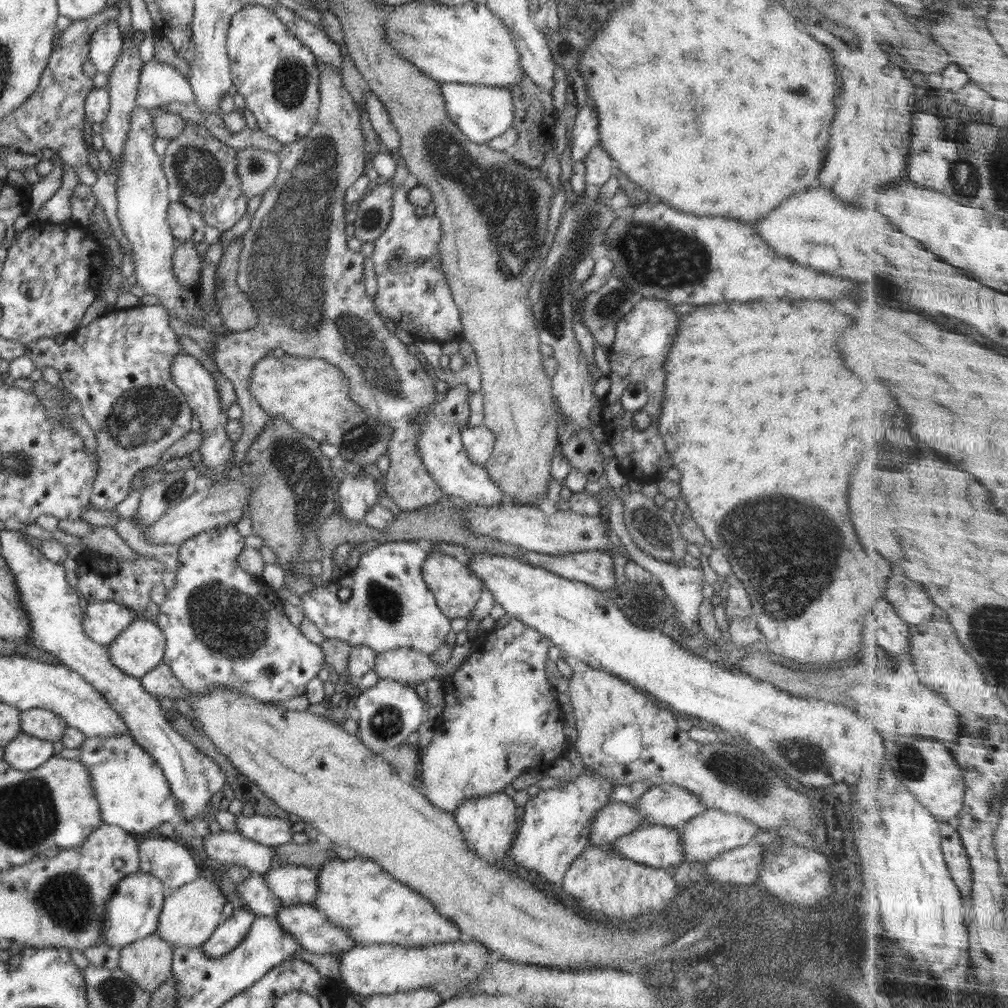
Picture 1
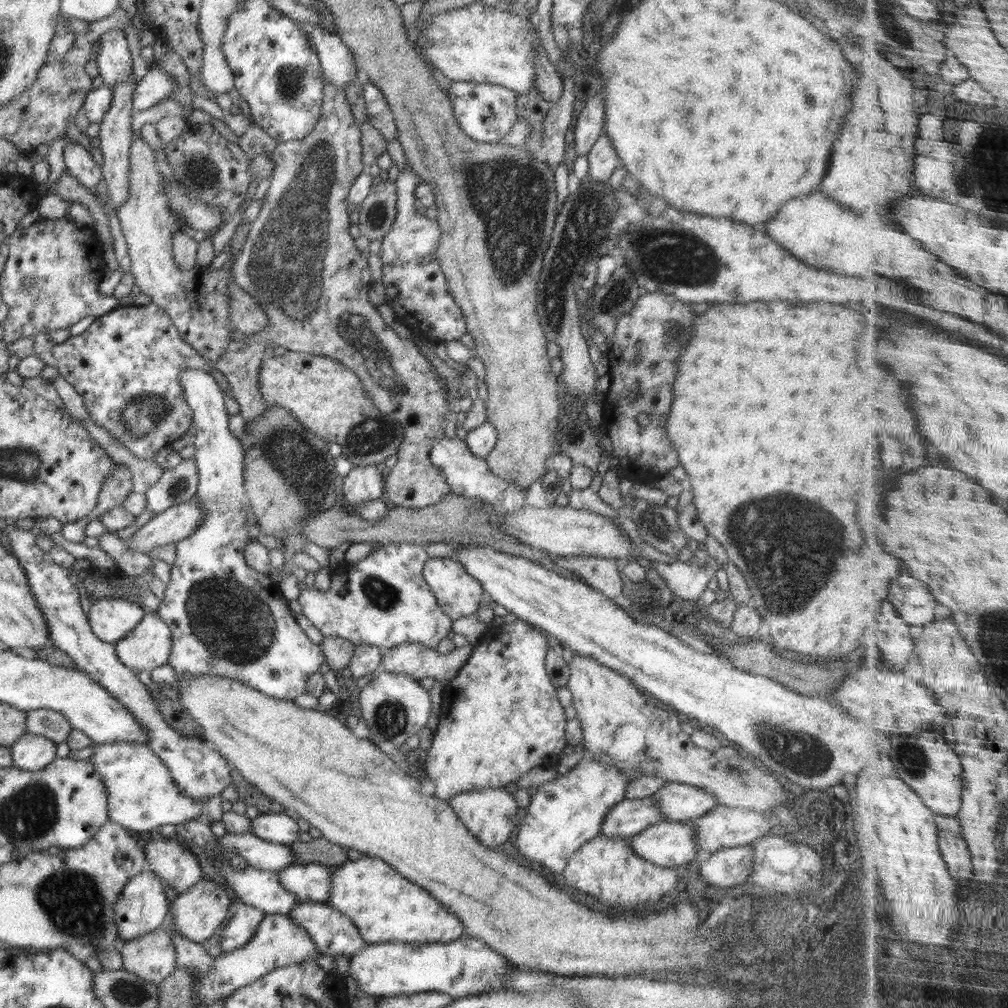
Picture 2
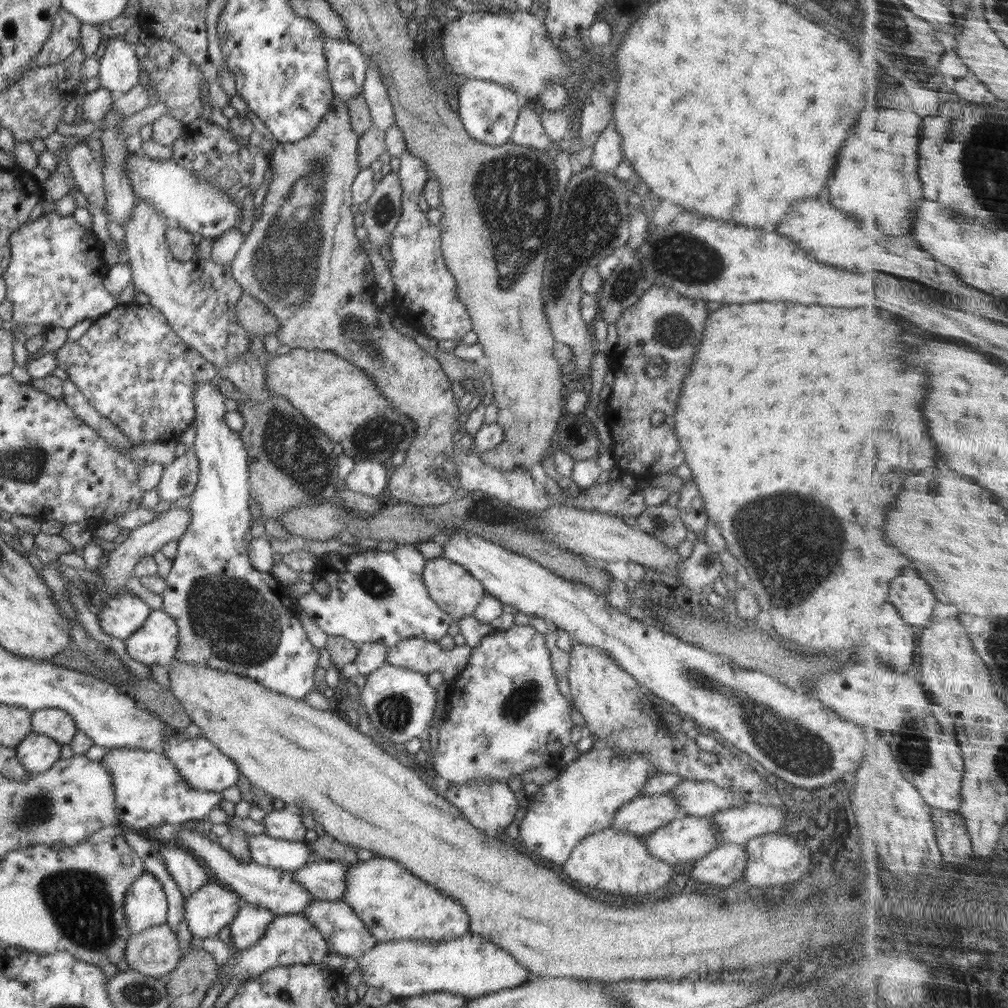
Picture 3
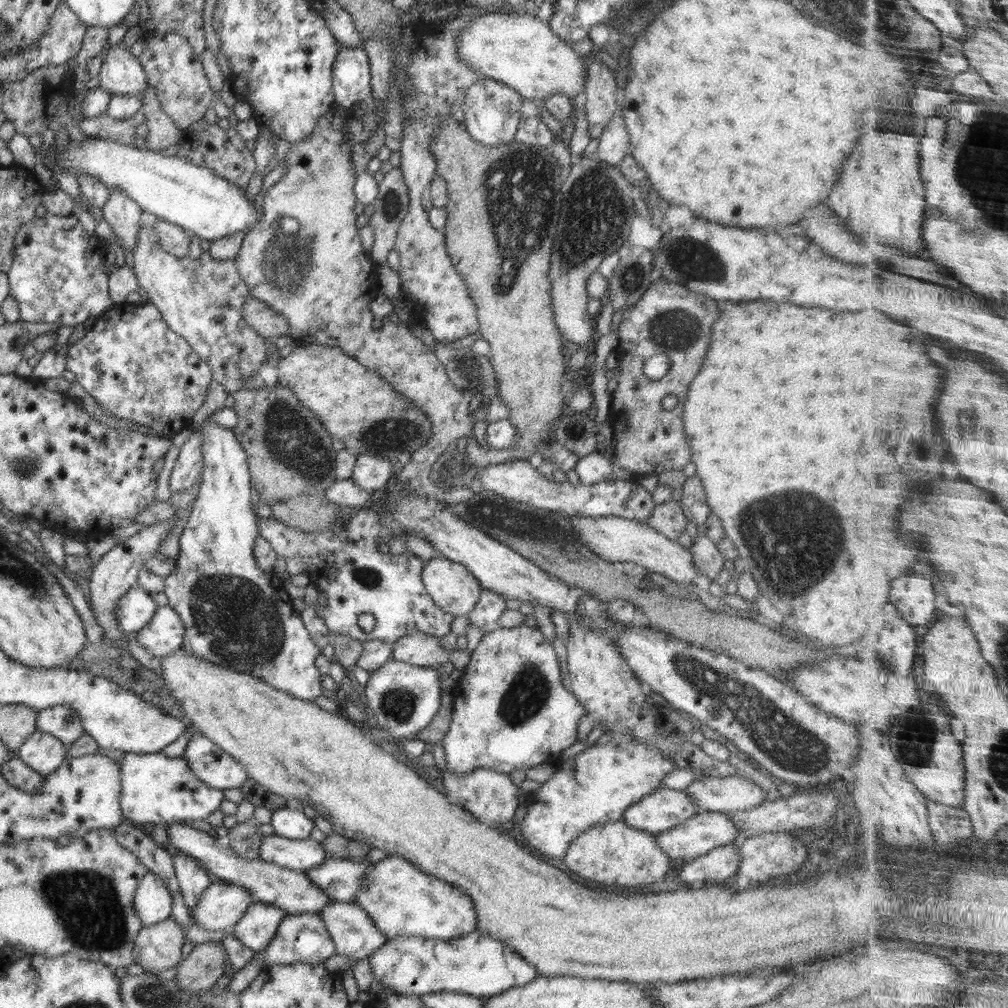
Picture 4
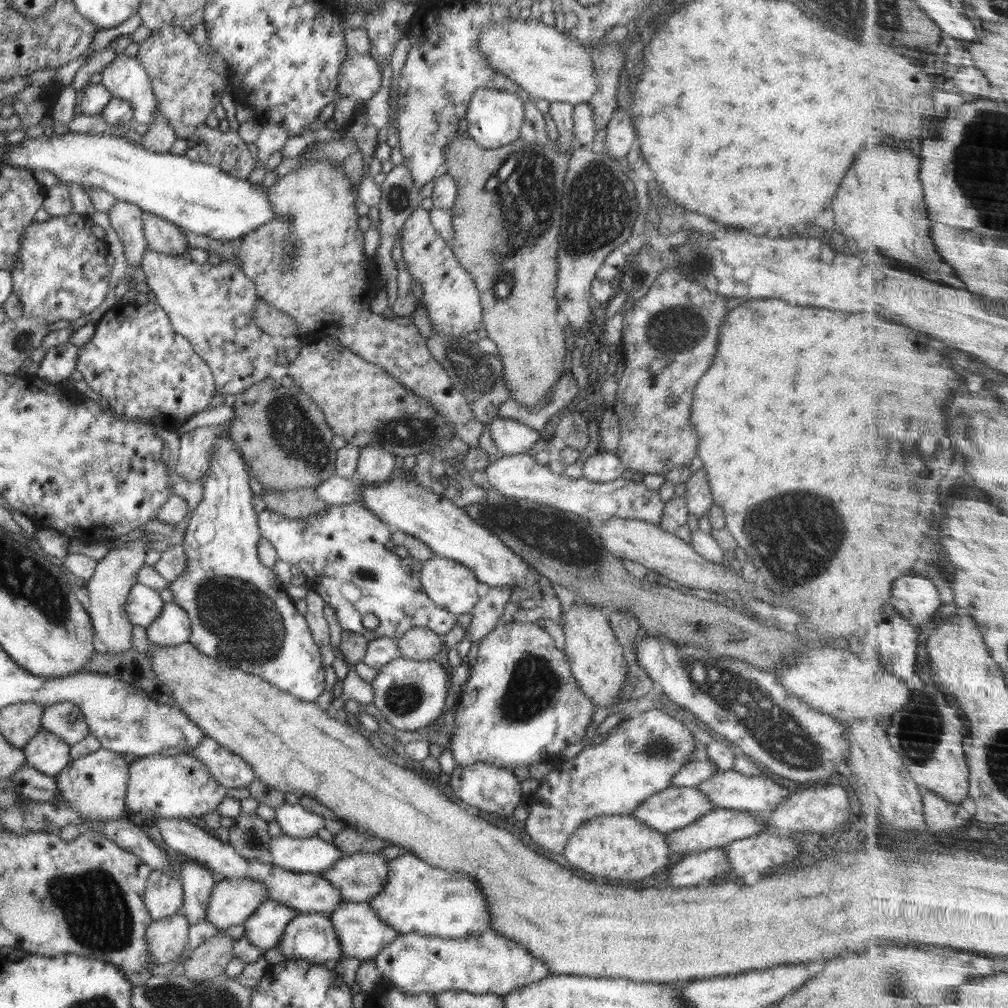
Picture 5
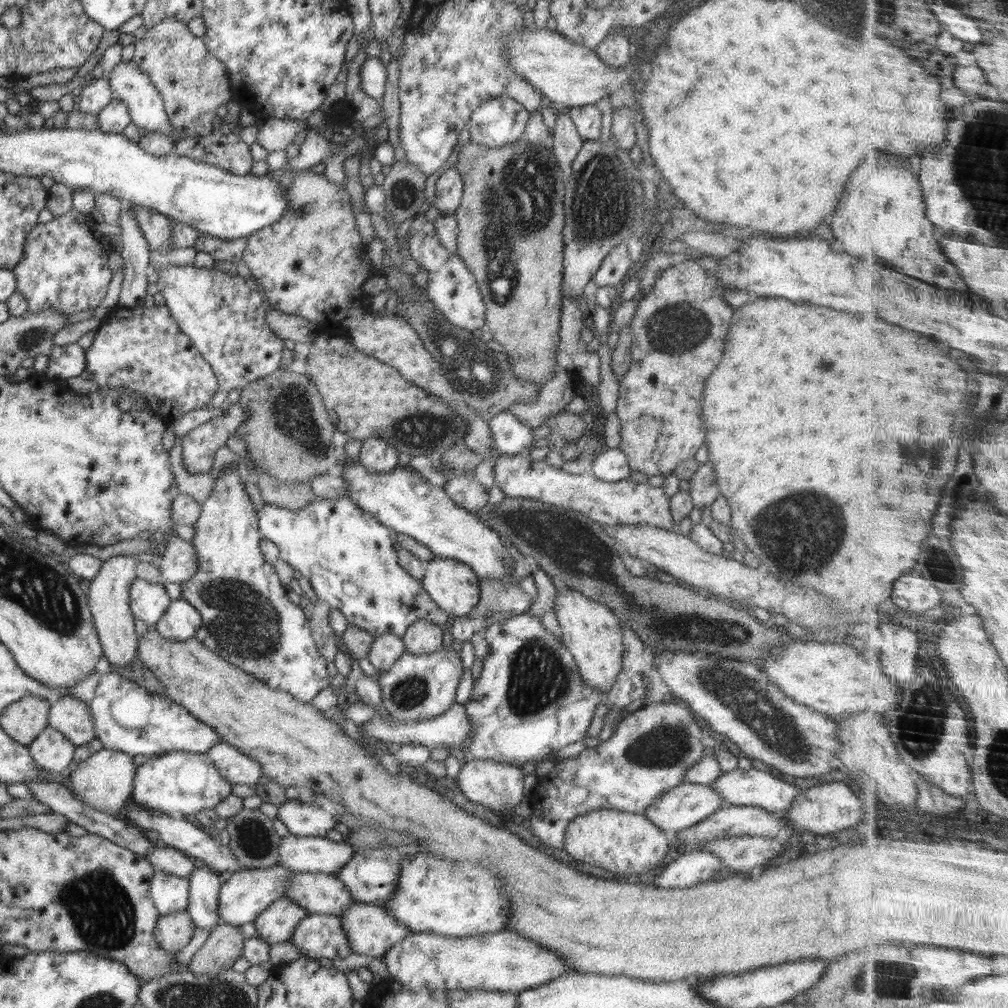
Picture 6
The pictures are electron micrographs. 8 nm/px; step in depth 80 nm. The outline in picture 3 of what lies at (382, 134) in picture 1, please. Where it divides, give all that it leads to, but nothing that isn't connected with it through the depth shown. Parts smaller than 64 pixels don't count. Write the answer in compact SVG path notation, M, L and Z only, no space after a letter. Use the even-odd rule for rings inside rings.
M371 58L361 95L365 98L373 125L380 130L388 130L395 123L394 111L377 64Z

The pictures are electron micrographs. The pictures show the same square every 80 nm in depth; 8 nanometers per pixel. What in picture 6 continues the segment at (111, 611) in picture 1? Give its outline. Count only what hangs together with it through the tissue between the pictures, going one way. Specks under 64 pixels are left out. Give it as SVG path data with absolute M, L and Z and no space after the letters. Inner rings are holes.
M141 578L131 584L129 599L132 614L147 625L155 625L172 602L164 584L150 584Z

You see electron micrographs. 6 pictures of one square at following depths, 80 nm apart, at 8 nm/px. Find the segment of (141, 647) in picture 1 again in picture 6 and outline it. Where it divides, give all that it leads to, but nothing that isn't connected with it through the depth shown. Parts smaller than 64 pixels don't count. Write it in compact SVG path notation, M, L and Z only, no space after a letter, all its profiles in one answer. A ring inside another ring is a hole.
M187 600L170 603L167 611L155 624L155 629L168 640L184 641L192 638L202 624L200 613Z

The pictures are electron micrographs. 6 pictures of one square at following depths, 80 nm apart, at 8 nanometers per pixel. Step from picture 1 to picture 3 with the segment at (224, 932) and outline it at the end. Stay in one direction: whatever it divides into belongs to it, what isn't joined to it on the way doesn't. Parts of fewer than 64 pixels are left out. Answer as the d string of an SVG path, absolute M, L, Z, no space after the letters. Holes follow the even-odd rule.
M247 903L242 904L240 911L236 913L232 924L230 924L232 943L236 948L242 949L256 944L268 930L274 915L276 914L266 908Z

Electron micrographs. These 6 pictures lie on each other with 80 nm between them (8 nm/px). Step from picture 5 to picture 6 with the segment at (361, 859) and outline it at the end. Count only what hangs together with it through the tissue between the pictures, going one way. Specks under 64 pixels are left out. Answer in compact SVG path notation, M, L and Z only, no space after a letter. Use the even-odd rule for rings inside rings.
M396 847L363 849L354 853L352 860L346 862L346 866L334 876L344 883L344 887L348 889L354 901L358 901L358 903L368 902L369 904L383 907L394 896L394 892L398 888L402 857Z

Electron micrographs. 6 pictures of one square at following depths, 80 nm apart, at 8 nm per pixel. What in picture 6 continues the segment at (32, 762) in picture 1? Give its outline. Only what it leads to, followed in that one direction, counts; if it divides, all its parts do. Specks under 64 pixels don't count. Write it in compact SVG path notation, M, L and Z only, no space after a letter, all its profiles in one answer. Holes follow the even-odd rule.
M51 726L46 727L27 747L37 767L51 774L66 773L75 751L75 744Z

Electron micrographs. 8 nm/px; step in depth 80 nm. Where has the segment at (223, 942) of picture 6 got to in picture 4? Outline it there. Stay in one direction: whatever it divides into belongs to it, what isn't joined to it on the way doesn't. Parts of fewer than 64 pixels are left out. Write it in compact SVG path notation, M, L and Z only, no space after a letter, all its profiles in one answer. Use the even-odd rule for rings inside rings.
M208 942L205 944L194 945L187 958L182 959L178 964L175 981L179 988L187 990L190 995L198 995L203 990L208 990L215 985L217 980L224 974L224 960L227 958L222 942Z

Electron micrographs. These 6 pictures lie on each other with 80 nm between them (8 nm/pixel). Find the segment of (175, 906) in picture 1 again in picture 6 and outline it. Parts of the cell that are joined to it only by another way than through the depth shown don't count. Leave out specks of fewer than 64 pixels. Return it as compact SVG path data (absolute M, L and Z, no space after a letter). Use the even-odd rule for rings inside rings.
M276 864L268 869L244 869L237 871L230 880L226 880L220 888L219 917L226 925L240 927L249 922L254 922L257 916L269 908L272 902L286 898L286 890L290 886L290 878L294 871Z

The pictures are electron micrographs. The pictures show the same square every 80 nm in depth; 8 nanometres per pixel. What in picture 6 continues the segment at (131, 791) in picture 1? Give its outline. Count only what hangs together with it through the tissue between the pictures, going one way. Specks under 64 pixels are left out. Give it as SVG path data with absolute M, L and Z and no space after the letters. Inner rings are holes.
M170 751L138 766L134 775L133 789L130 800L143 808L160 815L196 814L204 809L214 809L232 792L232 784L218 774L212 759L207 753Z

